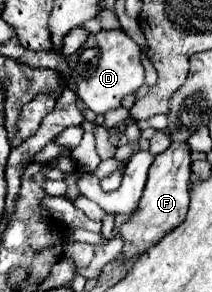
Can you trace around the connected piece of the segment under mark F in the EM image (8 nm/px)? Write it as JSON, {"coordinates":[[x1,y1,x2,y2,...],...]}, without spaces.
{"coordinates":[[173,143,175,149,167,149,159,153,149,167,149,179,145,183,137,213,129,217,119,229,117,235,125,241,119,257,115,263,125,263,127,259,145,253,149,247,153,247,161,237,165,237,169,231,173,231,181,221,185,221,187,207,189,207,189,175,191,175,191,157,189,157,189,145,187,143]]}

